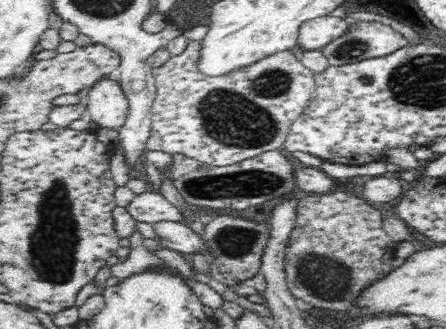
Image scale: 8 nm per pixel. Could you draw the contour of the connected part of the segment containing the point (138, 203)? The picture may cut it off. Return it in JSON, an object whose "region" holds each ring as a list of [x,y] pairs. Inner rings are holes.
{"region":[[[145,191],[136,195],[127,205],[127,211],[135,221],[144,221],[152,225],[161,221],[185,224],[181,211],[160,193]]]}

